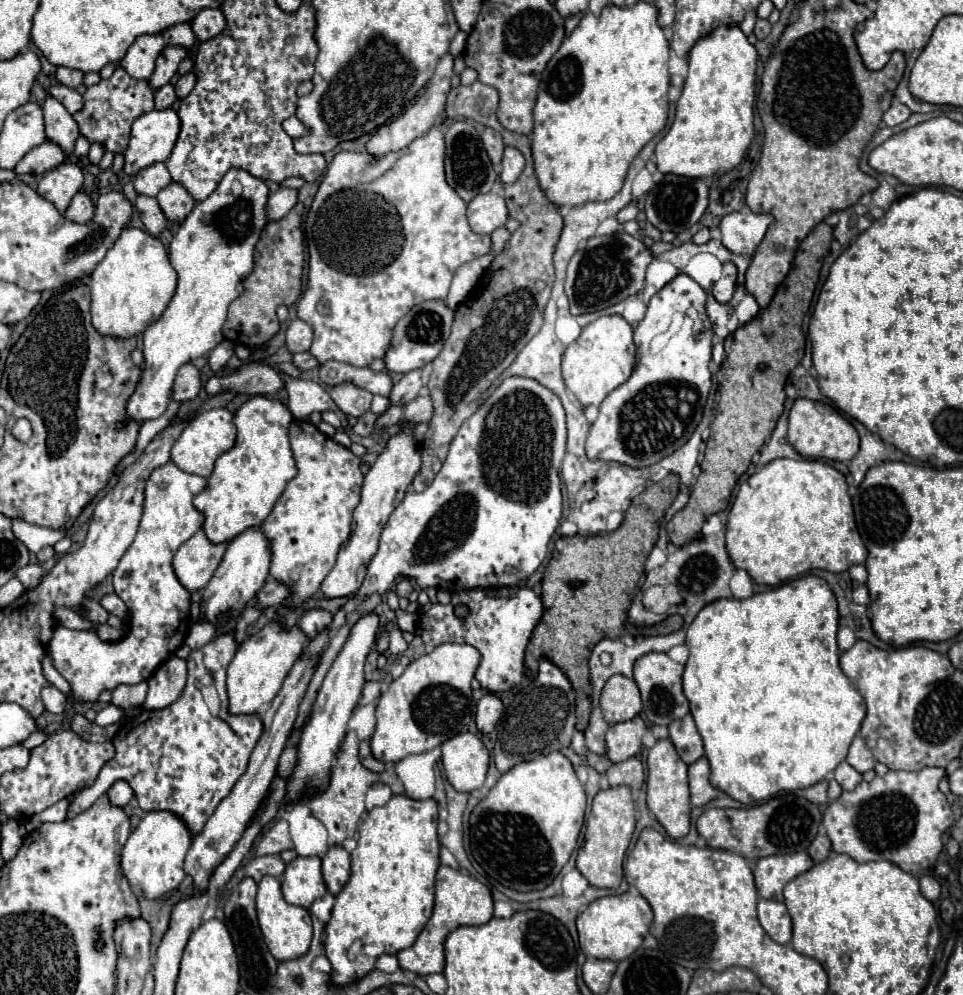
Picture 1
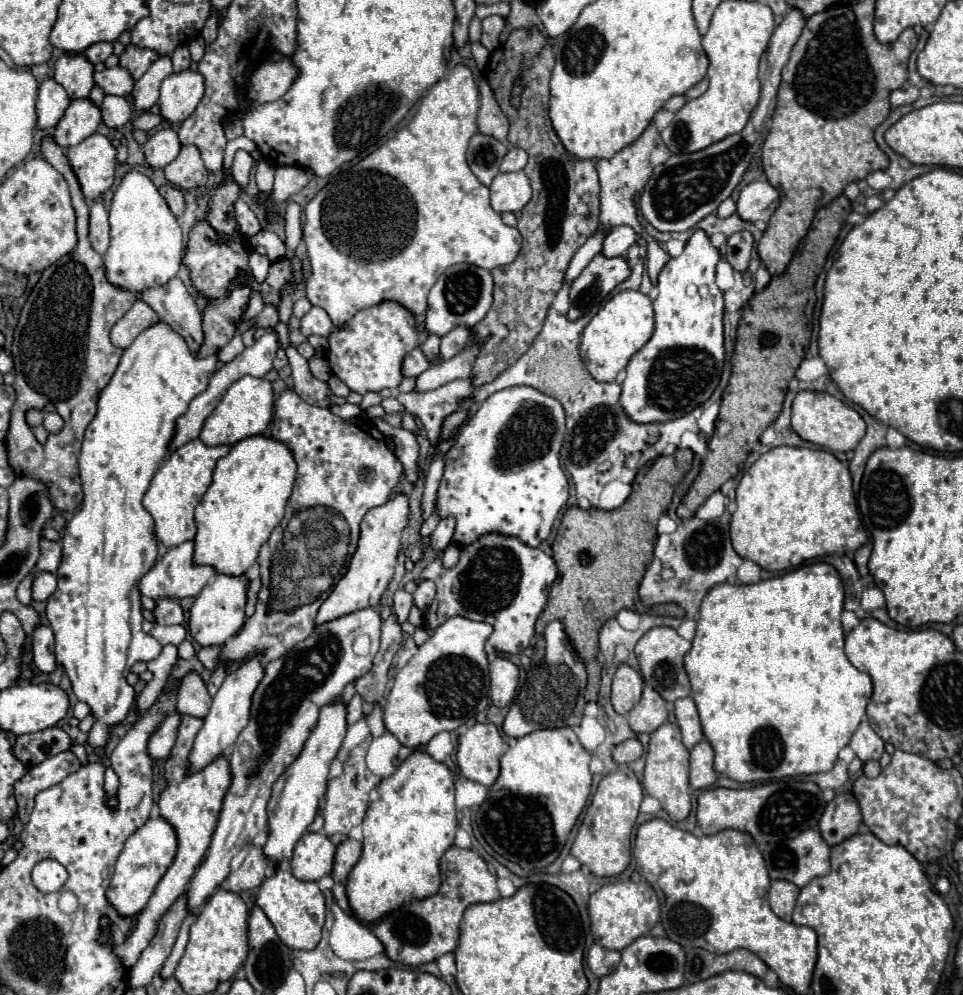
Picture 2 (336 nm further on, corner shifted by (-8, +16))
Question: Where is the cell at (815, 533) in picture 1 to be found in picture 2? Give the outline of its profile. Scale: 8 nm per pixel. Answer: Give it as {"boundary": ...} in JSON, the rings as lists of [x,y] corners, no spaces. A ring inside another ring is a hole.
{"boundary":[[[780,446],[762,454],[750,470],[742,476],[736,488],[736,512],[730,522],[730,538],[738,556],[756,562],[760,568],[780,572],[796,568],[806,560],[834,554],[840,548],[858,550],[866,544],[868,536],[858,518],[856,500],[852,492],[852,478],[848,468],[826,450]]]}

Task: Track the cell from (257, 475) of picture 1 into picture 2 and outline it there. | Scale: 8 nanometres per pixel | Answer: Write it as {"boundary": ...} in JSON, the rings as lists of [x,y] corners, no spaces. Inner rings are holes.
{"boundary":[[[262,436],[234,444],[228,456],[218,460],[212,486],[196,506],[194,520],[198,532],[194,538],[194,564],[212,566],[218,574],[226,576],[242,576],[254,566],[260,546],[284,518],[294,476],[296,462],[284,444]]]}

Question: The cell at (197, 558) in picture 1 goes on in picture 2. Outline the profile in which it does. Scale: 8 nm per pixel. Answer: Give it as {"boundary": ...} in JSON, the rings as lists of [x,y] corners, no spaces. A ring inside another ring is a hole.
{"boundary":[[[184,542],[176,548],[170,548],[164,558],[160,562],[154,564],[154,568],[140,580],[140,592],[144,596],[150,596],[154,600],[162,600],[162,598],[190,598],[190,596],[198,596],[200,590],[216,576],[214,568],[210,566],[196,566],[192,562],[192,554],[194,554],[194,544],[192,542]]]}

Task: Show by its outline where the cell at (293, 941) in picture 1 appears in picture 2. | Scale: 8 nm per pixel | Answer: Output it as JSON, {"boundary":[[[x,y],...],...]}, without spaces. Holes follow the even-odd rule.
{"boundary":[[[276,870],[270,878],[266,878],[260,886],[256,904],[272,922],[278,938],[296,950],[312,950],[320,942],[322,926],[324,926],[324,894],[320,892],[316,882],[302,882],[292,876],[290,870]]]}

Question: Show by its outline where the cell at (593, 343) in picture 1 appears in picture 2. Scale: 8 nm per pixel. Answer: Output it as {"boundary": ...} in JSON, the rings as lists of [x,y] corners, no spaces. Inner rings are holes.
{"boundary":[[[624,290],[612,296],[602,308],[596,304],[586,314],[592,314],[592,318],[590,318],[590,324],[582,332],[580,356],[594,380],[612,382],[616,374],[626,368],[630,358],[650,340],[654,332],[652,300],[640,290]]]}

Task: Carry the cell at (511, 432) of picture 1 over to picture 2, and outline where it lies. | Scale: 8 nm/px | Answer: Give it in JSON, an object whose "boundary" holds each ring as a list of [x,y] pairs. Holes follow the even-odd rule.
{"boundary":[[[512,386],[486,398],[472,420],[460,428],[456,444],[446,454],[446,470],[438,488],[438,514],[456,518],[454,542],[466,546],[488,532],[516,536],[528,546],[540,546],[568,500],[568,478],[560,468],[558,452],[564,440],[562,404],[530,386]]]}

